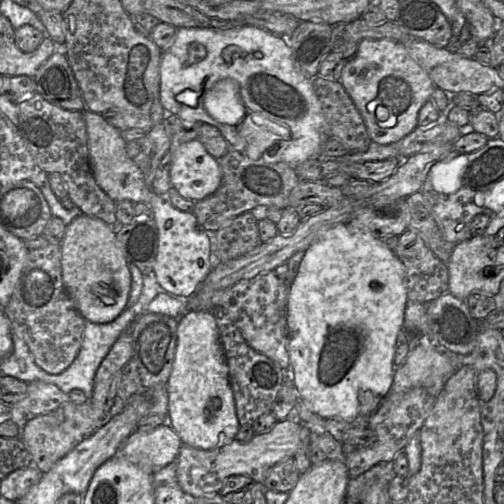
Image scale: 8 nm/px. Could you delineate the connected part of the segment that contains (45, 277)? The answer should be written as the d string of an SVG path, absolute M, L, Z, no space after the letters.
M60 244L29 250L20 280L4 308L15 331L28 344L35 363L49 374L60 374L75 360L81 346L85 319L75 307L62 278Z

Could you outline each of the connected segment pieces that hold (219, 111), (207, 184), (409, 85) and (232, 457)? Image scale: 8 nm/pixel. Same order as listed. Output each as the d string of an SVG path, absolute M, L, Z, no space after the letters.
M231 78L222 79L206 93L204 107L215 120L229 125L238 125L245 117L239 85Z
M199 139L174 145L170 169L171 187L188 200L200 201L219 187L222 171Z
M390 39L361 40L356 54L346 60L340 82L360 112L372 142L380 145L400 141L418 126L419 111L435 89L404 44Z
M296 417L278 421L270 431L255 434L247 443L234 439L231 443L213 449L200 449L182 444L176 458L176 475L182 490L190 497L217 493L225 480L231 475L247 475L254 482L264 483L266 471L282 461L294 457L301 447L300 433L302 429Z

